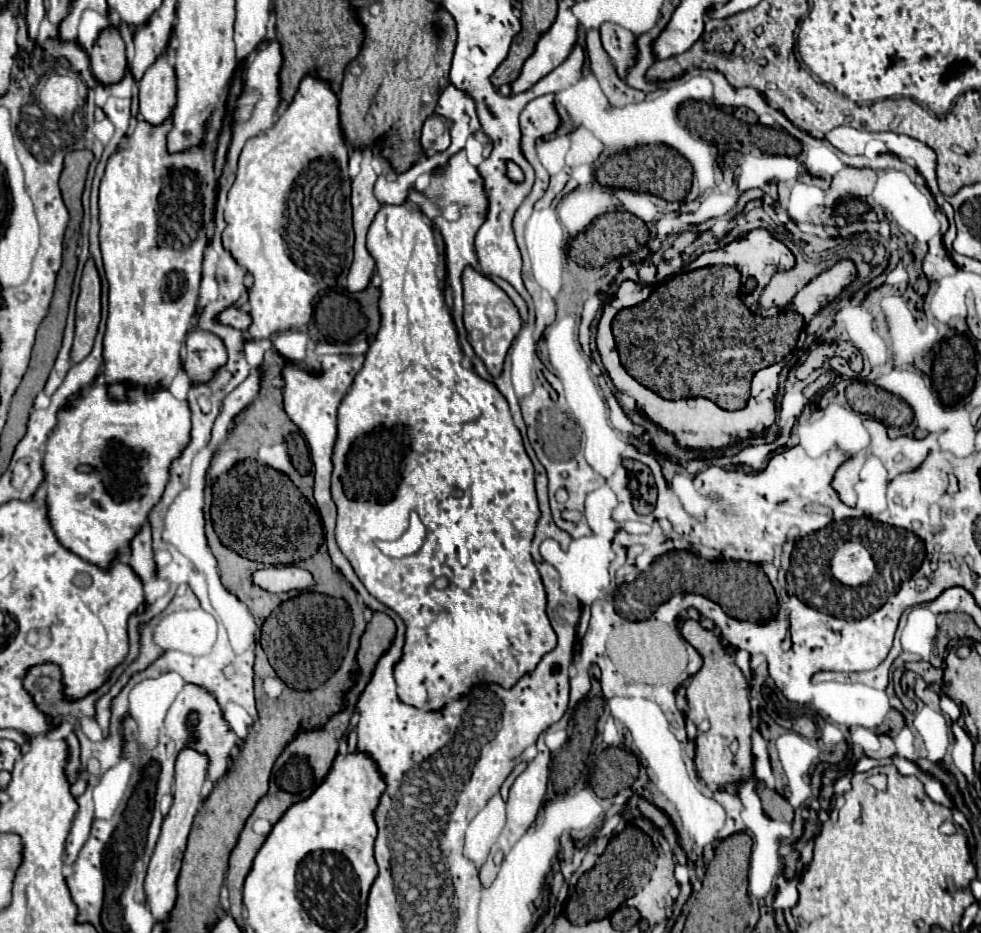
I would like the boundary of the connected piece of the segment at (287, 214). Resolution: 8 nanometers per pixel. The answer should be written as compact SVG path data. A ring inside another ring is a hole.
M304 77L300 83L298 93L294 95L294 101L288 105L288 109L280 115L278 123L274 129L270 129L264 135L252 137L238 159L238 171L236 171L236 179L234 185L228 191L228 205L224 211L224 221L226 221L226 229L222 233L222 245L224 249L236 259L236 263L240 267L244 267L254 283L248 289L248 303L250 303L250 317L252 323L246 329L248 337L256 343L270 339L274 333L278 331L286 331L286 329L300 329L302 325L306 325L312 319L312 299L320 289L328 289L330 285L340 287L344 283L344 277L348 273L348 267L352 263L352 245L354 245L354 231L352 231L352 209L350 209L350 179L348 179L348 147L344 145L340 127L338 127L338 99L336 95L330 91L330 87L324 81L318 81L314 77Z

